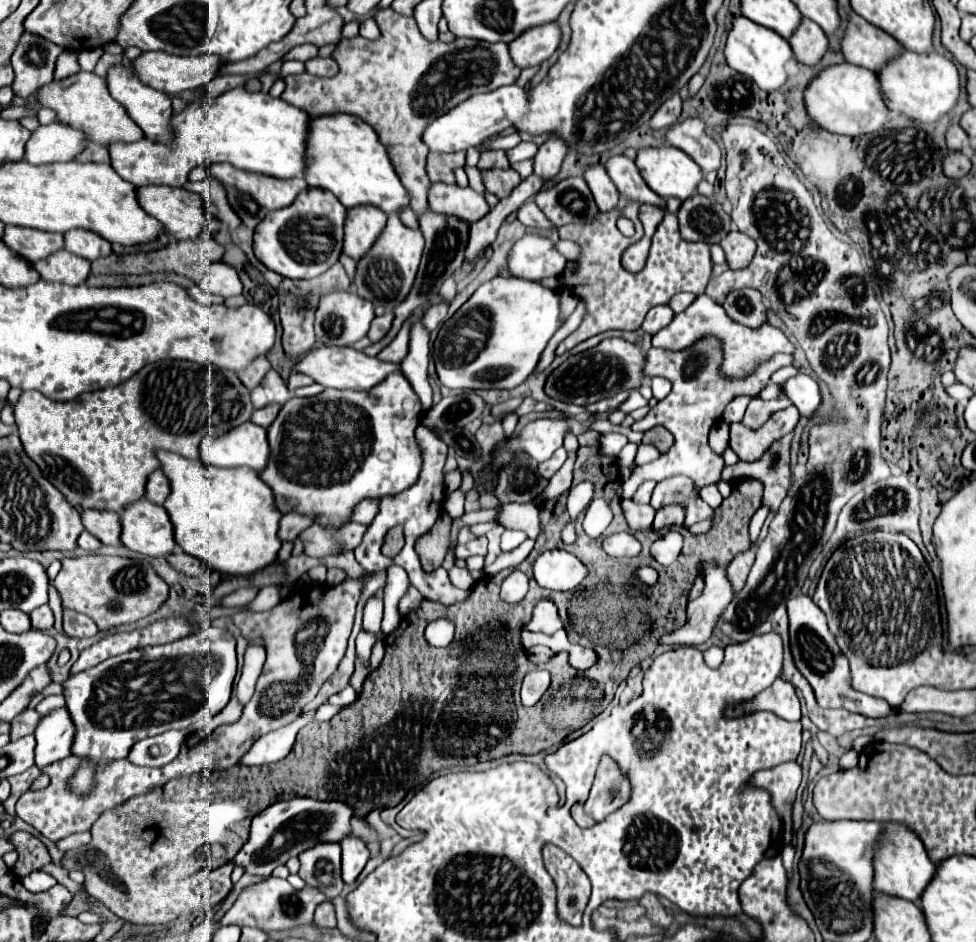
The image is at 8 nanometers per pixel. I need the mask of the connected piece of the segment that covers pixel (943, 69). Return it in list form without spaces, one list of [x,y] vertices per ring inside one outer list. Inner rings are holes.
[[[904,51],[880,71],[880,91],[892,111],[900,111],[920,123],[936,123],[950,113],[960,99],[960,75],[952,61],[940,53]]]

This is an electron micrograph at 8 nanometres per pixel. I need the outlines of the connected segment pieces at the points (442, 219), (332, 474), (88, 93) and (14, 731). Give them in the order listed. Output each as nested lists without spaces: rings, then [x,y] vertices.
[[[426,209],[426,211],[420,215],[420,231],[422,231],[422,235],[424,235],[424,239],[426,239],[426,247],[424,247],[422,263],[420,263],[418,277],[416,277],[416,281],[414,281],[412,293],[394,309],[396,319],[394,319],[394,323],[392,323],[390,333],[388,333],[382,341],[366,347],[366,349],[364,349],[366,355],[376,357],[376,355],[394,339],[394,335],[398,333],[398,329],[402,327],[402,323],[404,323],[420,305],[424,305],[426,301],[434,299],[434,297],[438,295],[442,283],[444,283],[450,275],[454,275],[456,269],[460,269],[460,265],[462,265],[462,261],[464,261],[464,249],[466,249],[466,245],[468,245],[468,229],[470,229],[470,223],[460,221],[458,217],[452,217],[452,215],[432,213],[432,209]]]
[[[400,371],[392,373],[388,381],[376,385],[372,393],[324,389],[316,397],[294,397],[280,409],[276,421],[268,427],[270,461],[260,477],[264,483],[270,485],[280,513],[298,511],[316,515],[316,521],[322,525],[342,525],[348,521],[352,507],[362,499],[396,495],[418,481],[422,453],[416,443],[414,429],[420,425],[420,419],[420,399]]]
[[[80,71],[62,81],[52,81],[48,85],[44,85],[38,93],[38,101],[42,103],[42,107],[54,109],[62,123],[76,125],[78,129],[84,129],[84,133],[88,133],[88,137],[92,137],[92,141],[98,145],[108,147],[116,141],[120,141],[120,143],[140,141],[140,137],[144,137],[144,133],[128,117],[126,109],[110,97],[106,85],[108,85],[106,79],[98,77],[96,73]]]
[[[24,709],[18,717],[12,719],[10,723],[10,739],[20,739],[24,735],[34,733],[36,725],[40,721],[40,715],[34,709]]]

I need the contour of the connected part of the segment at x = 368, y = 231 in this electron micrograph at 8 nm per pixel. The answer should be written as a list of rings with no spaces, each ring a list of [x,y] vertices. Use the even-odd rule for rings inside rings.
[[[362,205],[360,209],[350,209],[344,225],[344,253],[354,261],[360,261],[380,237],[384,225],[386,215],[376,207]]]

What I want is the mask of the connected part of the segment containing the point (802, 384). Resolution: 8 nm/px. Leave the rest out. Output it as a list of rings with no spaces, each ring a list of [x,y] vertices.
[[[798,373],[796,377],[788,379],[782,387],[784,387],[784,393],[790,397],[790,401],[798,407],[798,411],[804,417],[812,417],[820,409],[822,395],[816,379],[804,373]]]

